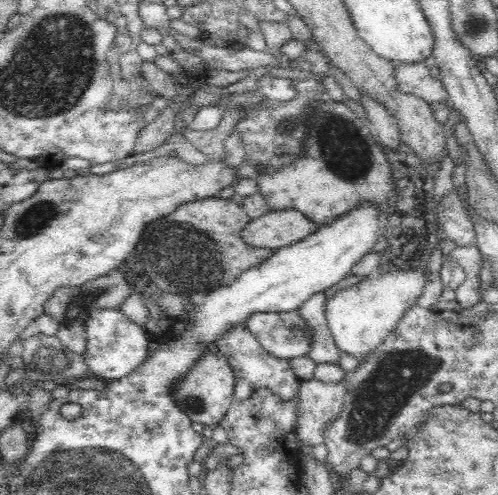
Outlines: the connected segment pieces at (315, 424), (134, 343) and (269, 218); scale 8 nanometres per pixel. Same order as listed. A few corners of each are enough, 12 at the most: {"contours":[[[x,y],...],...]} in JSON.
{"contours":[[[300,382],[296,434],[316,446],[342,410],[346,383]],[[119,308],[86,320],[92,376],[124,378],[148,355],[144,328]],[[293,209],[252,219],[242,239],[262,251],[312,236],[318,224]]]}

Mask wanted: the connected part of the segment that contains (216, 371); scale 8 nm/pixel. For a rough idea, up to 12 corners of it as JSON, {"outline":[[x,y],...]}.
{"outline":[[206,351],[175,382],[174,402],[213,428],[228,412],[234,371]]}

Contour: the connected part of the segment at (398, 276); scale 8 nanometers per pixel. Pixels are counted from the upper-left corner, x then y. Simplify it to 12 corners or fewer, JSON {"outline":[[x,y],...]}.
{"outline":[[426,271],[336,291],[325,318],[339,352],[374,352],[416,305]]}

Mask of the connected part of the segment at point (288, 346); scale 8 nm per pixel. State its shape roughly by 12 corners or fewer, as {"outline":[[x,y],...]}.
{"outline":[[298,310],[256,313],[245,325],[276,358],[306,356]]}

